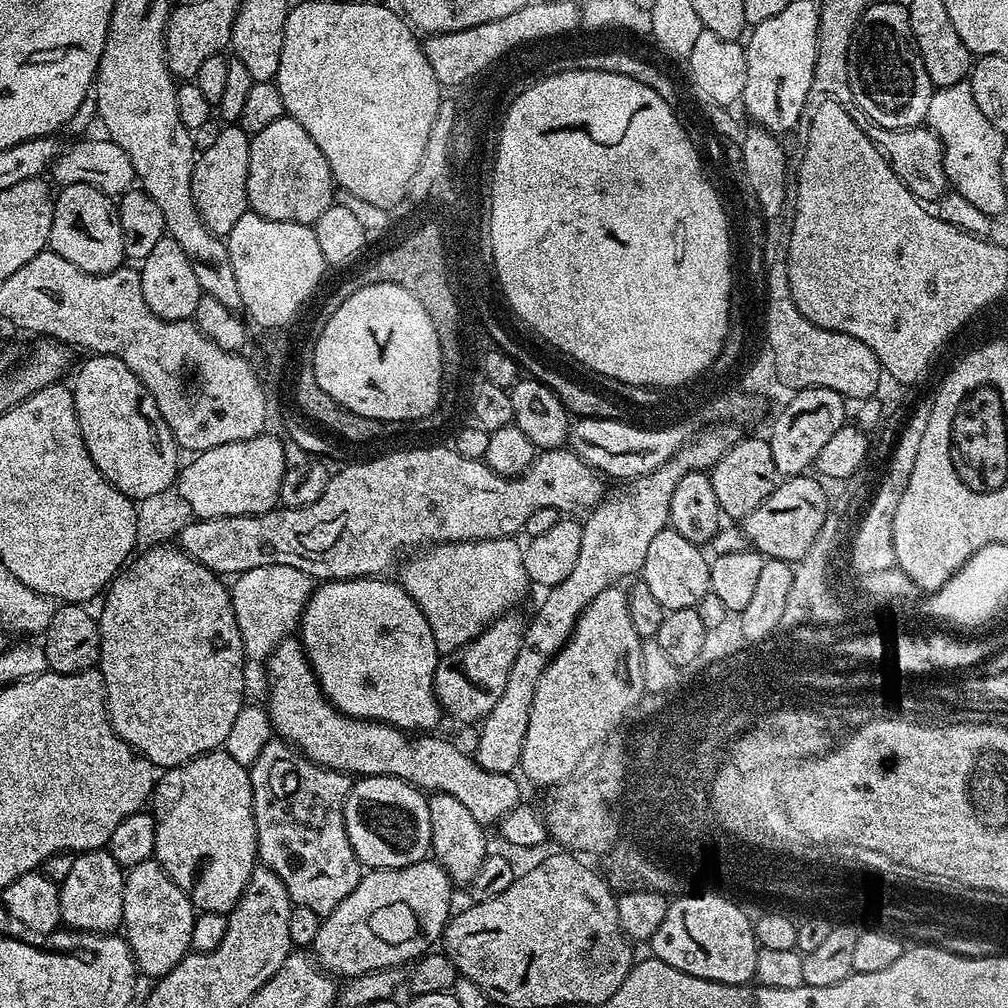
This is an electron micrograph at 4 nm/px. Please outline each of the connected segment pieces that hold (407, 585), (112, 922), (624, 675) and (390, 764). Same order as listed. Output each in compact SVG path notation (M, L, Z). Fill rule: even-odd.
M512 538L433 544L403 561L398 582L426 614L436 647L447 654L470 642L493 620L511 613L530 589L523 547Z
M104 848L74 855L70 874L59 881L61 921L80 934L115 933L124 923L125 875L126 869Z
M620 586L602 590L602 594L598 594L598 598L594 598L594 602L590 602L590 606L586 606L583 614L576 619L572 637L549 659L542 678L538 678L518 765L519 771L524 771L524 776L530 783L551 786L575 776L583 756L593 751L602 731L614 730L625 719L624 714L631 713L628 711L639 702L640 695L645 695L642 639L634 630L628 597L629 593L620 589Z
M285 638L269 654L266 667L266 707L273 733L316 764L346 772L352 778L393 776L428 794L450 794L450 798L458 798L476 821L485 826L499 825L500 819L521 803L515 775L486 770L450 741L432 736L436 734L409 734L388 724L379 724L377 720L360 720L340 712L324 696L299 639Z

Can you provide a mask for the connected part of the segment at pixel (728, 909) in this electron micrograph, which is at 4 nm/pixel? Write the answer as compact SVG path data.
M704 892L701 896L681 895L669 903L666 918L662 918L662 926L653 934L650 941L651 955L655 959L666 962L674 970L682 970L694 978L713 980L719 984L747 985L756 974L756 930L753 921L732 900L724 896L715 896L712 892Z

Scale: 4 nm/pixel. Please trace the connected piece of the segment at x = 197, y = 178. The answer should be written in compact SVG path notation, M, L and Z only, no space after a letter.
M239 126L221 127L214 146L203 149L196 157L192 171L192 193L200 217L215 236L226 238L234 230L234 222L249 211L246 174L250 166L250 137Z

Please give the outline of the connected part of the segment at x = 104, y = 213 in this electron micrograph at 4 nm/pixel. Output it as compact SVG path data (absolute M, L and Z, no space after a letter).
M75 184L60 188L55 193L56 205L54 206L54 222L50 226L48 248L57 252L66 262L74 262L78 270L90 274L106 274L125 263L126 257L122 250L122 230L116 217L117 205L113 197L102 194L102 190L94 190L94 186Z

